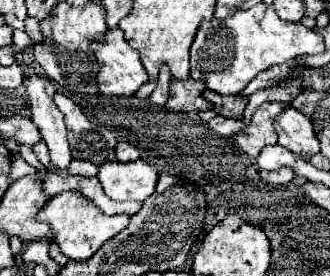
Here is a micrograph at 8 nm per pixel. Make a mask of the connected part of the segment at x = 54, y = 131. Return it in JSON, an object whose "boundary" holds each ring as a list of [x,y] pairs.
{"boundary":[[[27,74],[27,98],[31,104],[31,120],[43,134],[43,142],[49,148],[51,164],[59,170],[67,170],[71,164],[71,152],[65,138],[63,114],[53,102],[55,86],[47,78]]]}

